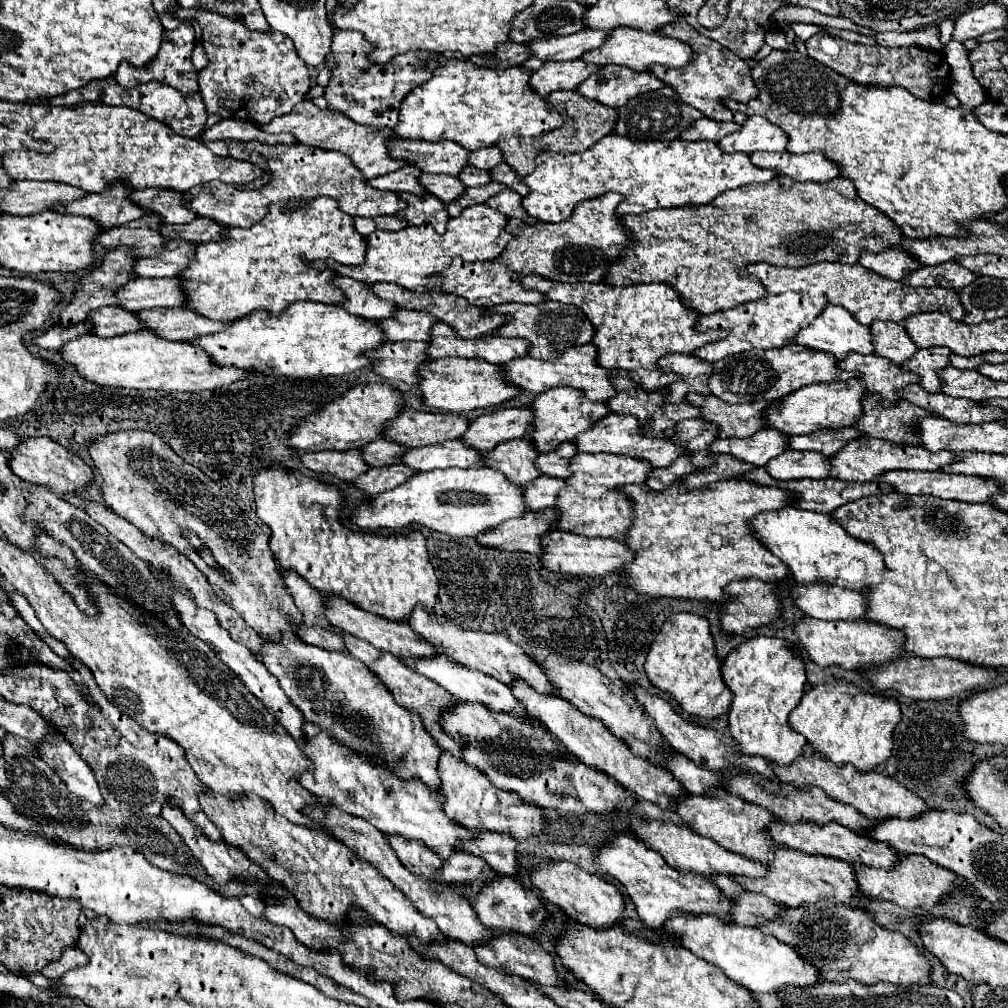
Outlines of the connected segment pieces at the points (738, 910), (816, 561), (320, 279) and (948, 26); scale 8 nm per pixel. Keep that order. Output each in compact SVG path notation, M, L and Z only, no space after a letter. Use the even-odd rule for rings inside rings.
M746 891L742 899L734 899L734 909L730 909L732 921L748 927L760 927L766 921L776 921L780 917L782 905L770 901L766 895Z
M794 507L764 511L754 515L748 527L752 535L790 569L796 581L822 581L854 591L862 591L866 585L882 581L886 569L882 567L882 555L872 545L846 537L846 531L824 513Z
M316 197L312 201L306 201L306 205L300 205L294 209L286 209L286 203L278 201L270 205L264 219L252 225L250 229L226 229L220 241L198 243L194 261L190 261L182 269L178 279L182 281L184 305L188 309L212 321L234 321L238 317L244 317L246 313L252 313L254 309L280 313L282 309L286 309L290 303L298 299L338 305L338 301L342 299L342 293L338 293L338 289L330 285L332 277L336 275L314 269L312 261L334 259L338 263L358 265L364 261L364 255L366 255L366 239L356 233L352 217L342 213L334 199Z
M954 19L943 20L938 25L940 29L940 40L942 44L946 45L952 39L952 33L954 31Z

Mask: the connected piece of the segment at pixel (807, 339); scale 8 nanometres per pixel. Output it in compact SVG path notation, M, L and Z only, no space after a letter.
M828 305L814 323L792 339L792 343L830 353L836 359L846 357L846 353L870 355L874 351L874 345L870 345L870 329L858 325L846 309L836 305Z

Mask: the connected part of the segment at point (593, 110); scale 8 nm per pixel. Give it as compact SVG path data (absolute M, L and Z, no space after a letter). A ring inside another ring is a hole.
M554 91L546 97L546 101L550 105L554 105L554 109L562 115L564 125L546 133L540 141L540 149L542 151L552 151L552 153L582 153L588 147L592 147L594 143L598 143L598 139L602 139L604 135L610 135L614 129L614 117L616 111L610 107L600 105L598 101L590 101L582 95L576 95L572 91Z

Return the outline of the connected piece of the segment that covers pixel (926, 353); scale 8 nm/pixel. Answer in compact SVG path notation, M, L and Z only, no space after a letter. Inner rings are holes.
M930 347L930 349L918 349L906 363L902 363L902 369L912 371L920 377L918 385L922 385L928 393L938 393L938 377L934 377L934 369L948 367L946 357L950 357L948 349L942 347Z

